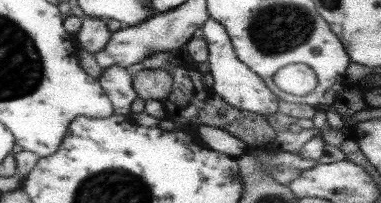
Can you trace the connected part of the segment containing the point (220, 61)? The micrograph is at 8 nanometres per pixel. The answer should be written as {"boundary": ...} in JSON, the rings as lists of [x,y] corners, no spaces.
{"boundary":[[[208,17],[200,29],[203,33],[202,39],[207,43],[208,61],[206,63],[208,73],[213,78],[211,93],[217,95],[223,102],[235,109],[259,114],[264,117],[277,112],[278,98],[269,91],[263,80],[235,57],[235,52],[233,52],[229,37],[223,26]]]}

